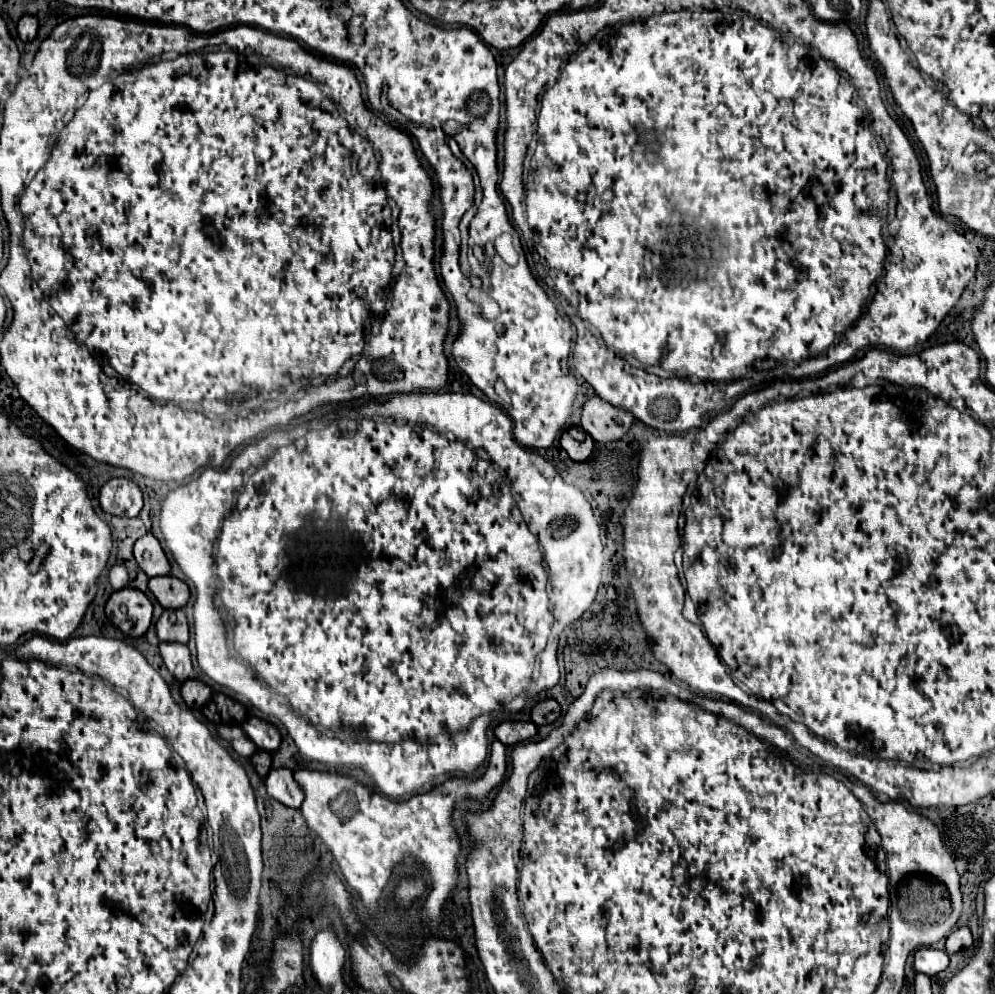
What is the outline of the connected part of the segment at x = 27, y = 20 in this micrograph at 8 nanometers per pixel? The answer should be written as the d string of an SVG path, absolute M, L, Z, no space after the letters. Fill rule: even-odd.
M24 15L18 21L18 37L20 37L20 41L24 41L24 43L34 41L36 33L38 33L38 19L32 17L32 15Z

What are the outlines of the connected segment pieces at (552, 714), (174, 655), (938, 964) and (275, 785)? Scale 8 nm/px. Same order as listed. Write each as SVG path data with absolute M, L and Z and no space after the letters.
M546 699L540 701L534 709L532 709L532 721L540 727L540 725L550 725L560 717L560 705L554 699Z
M160 643L160 655L162 655L168 671L178 681L186 681L186 679L192 677L190 651L188 651L186 645L180 645L180 643Z
M918 949L914 955L914 967L918 973L934 977L948 969L948 953L936 949Z
M272 769L266 777L266 791L272 799L280 801L290 809L300 809L304 793L296 785L290 769Z

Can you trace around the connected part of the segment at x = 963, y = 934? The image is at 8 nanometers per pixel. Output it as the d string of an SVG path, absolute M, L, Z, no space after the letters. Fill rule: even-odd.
M968 927L954 929L946 939L946 951L948 953L958 953L958 951L968 949L968 947L972 947L972 933Z

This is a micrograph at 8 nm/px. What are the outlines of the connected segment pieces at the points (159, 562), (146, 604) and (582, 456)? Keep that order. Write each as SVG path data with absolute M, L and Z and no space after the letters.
M144 535L136 541L134 545L134 557L138 567L148 575L148 577L158 577L158 575L166 575L170 571L170 563L164 555L162 545L158 543L158 539L154 535Z
M126 587L112 593L106 603L106 615L124 635L142 637L152 621L152 603L142 591Z
M562 433L560 445L570 455L570 459L576 461L576 463L588 461L590 455L592 455L592 451L594 451L594 439L590 435L586 435L586 441L584 443L578 443L576 439L570 437L570 433Z

